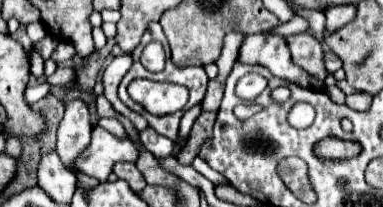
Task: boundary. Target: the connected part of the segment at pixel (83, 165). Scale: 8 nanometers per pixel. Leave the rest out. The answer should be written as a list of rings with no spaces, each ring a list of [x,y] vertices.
[[[96,128],[92,130],[90,146],[74,164],[78,170],[104,184],[116,162],[136,162],[138,154],[138,146],[132,142],[132,138],[116,138],[114,134]]]

